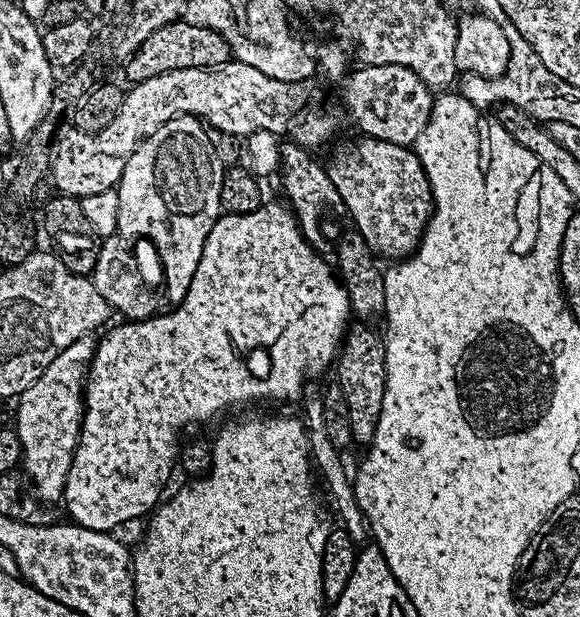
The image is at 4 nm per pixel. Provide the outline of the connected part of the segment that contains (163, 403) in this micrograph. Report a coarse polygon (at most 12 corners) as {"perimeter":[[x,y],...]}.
{"perimeter":[[285,203],[214,221],[86,374],[64,505],[153,513],[178,431],[294,400],[352,320]]}

